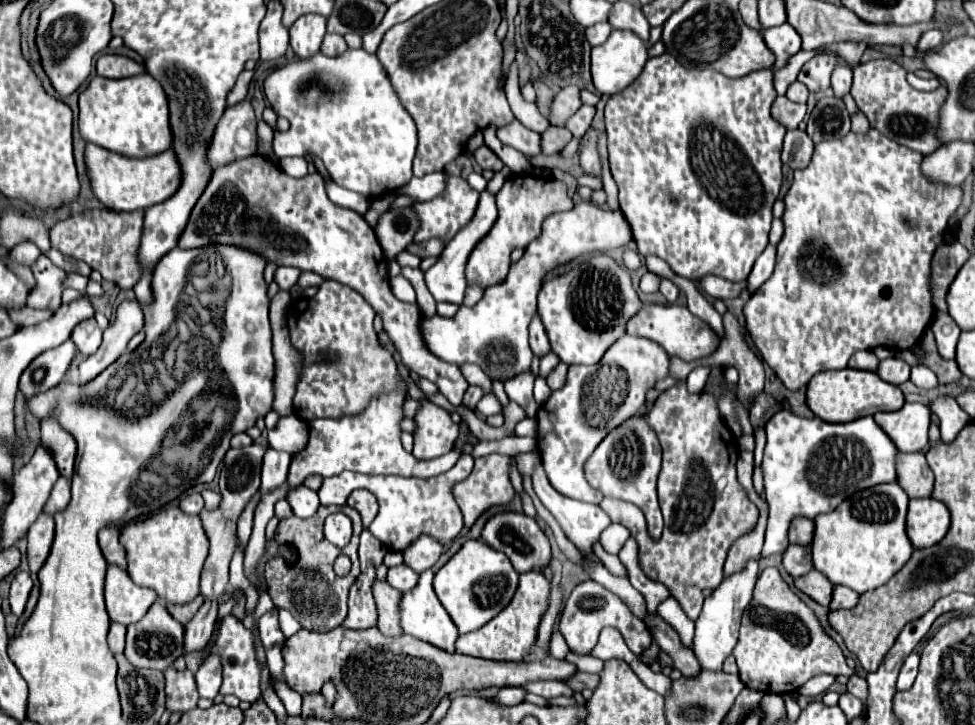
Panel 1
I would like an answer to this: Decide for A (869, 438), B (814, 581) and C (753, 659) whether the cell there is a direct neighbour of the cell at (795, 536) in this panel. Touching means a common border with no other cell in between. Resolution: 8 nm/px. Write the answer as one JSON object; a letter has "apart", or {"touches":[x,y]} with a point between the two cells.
{"A":{"touches":[791,521]},"B":"apart","C":"apart"}

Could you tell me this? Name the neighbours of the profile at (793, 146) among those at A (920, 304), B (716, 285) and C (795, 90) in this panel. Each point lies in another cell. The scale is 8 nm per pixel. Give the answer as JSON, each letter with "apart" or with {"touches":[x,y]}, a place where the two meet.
{"A":{"touches":[809,161]},"B":"apart","C":"apart"}

